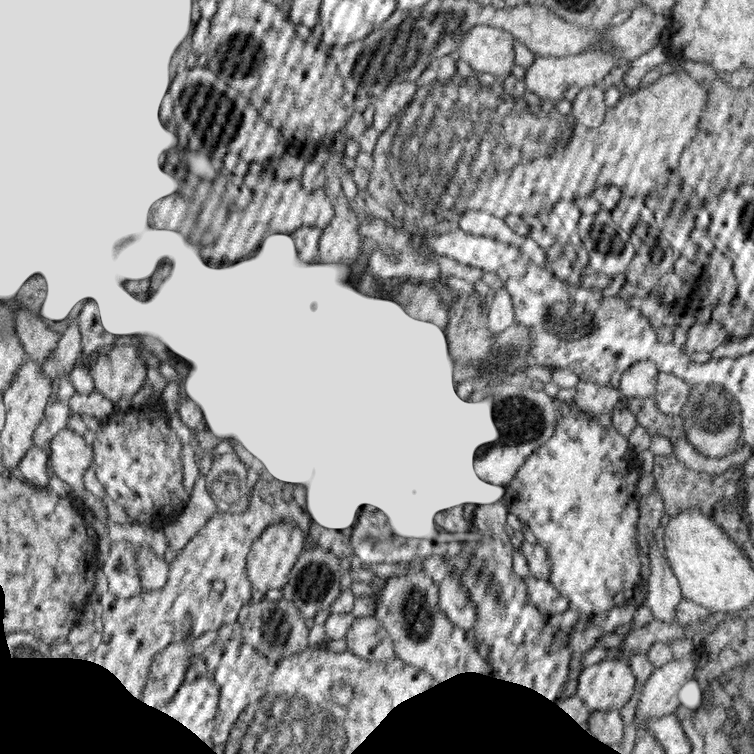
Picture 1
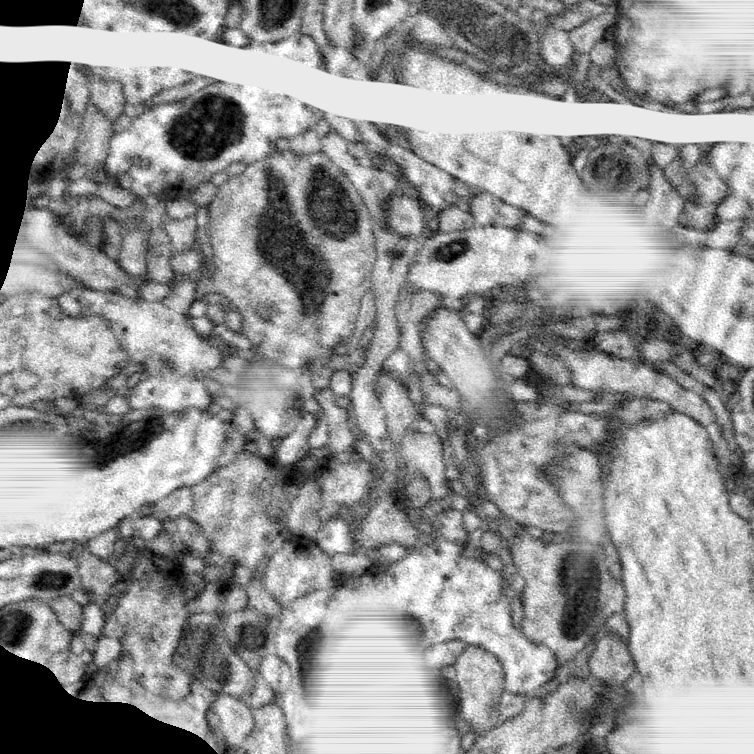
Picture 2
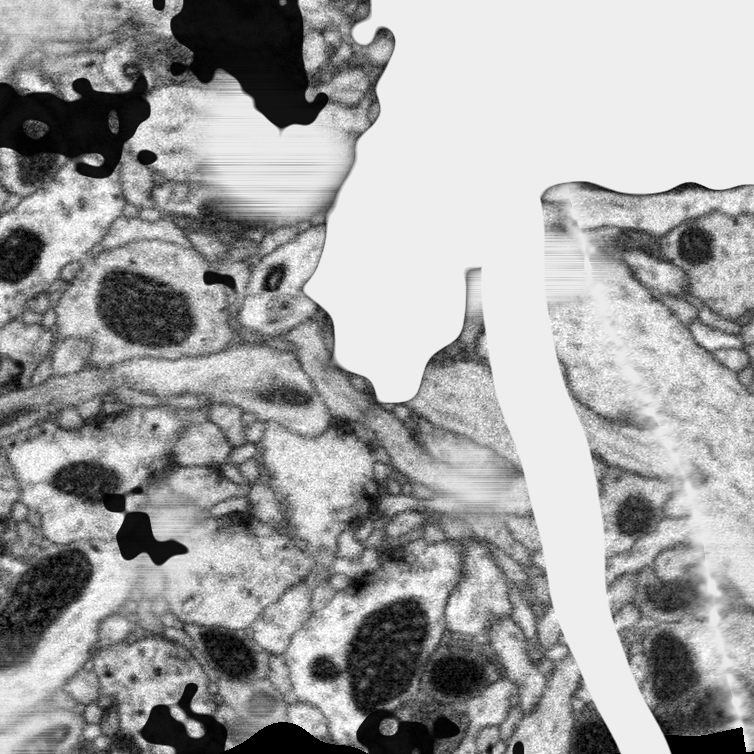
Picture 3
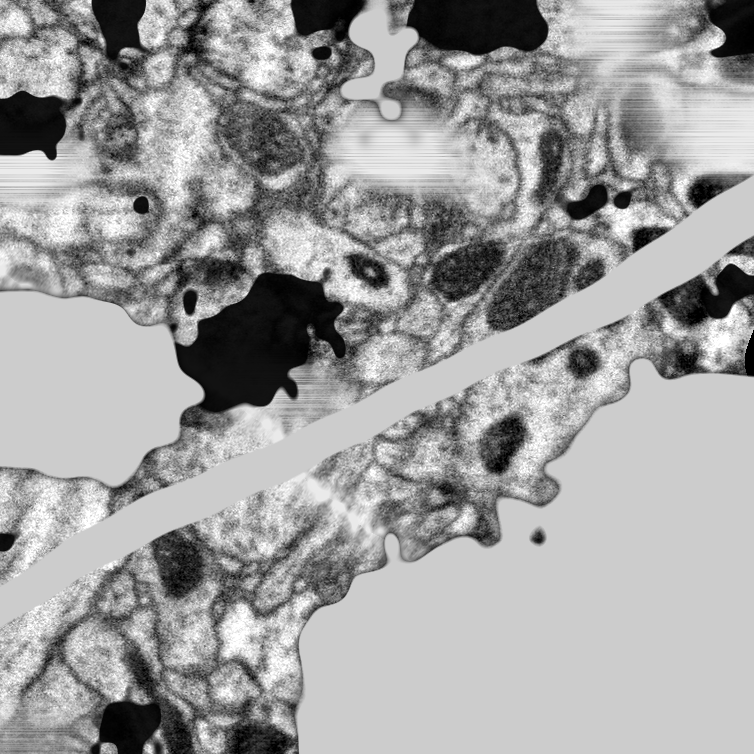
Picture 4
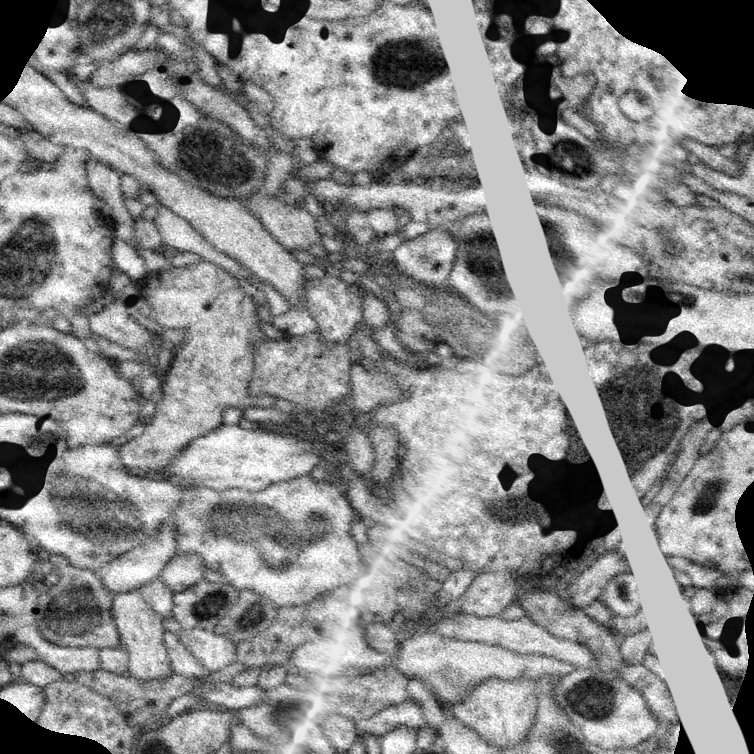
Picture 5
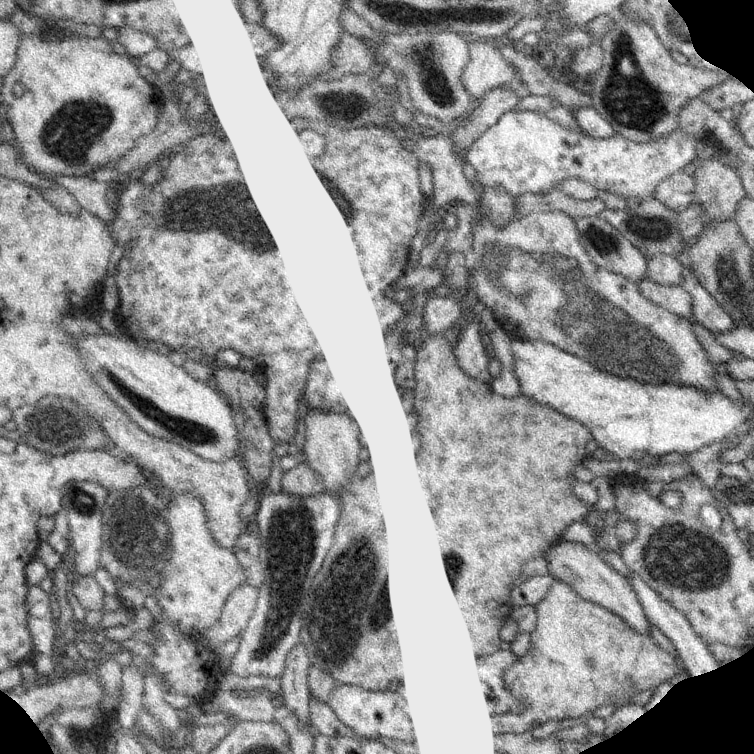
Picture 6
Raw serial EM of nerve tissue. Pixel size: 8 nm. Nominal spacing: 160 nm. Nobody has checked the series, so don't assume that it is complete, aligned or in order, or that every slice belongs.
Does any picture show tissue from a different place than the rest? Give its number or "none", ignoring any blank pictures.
1

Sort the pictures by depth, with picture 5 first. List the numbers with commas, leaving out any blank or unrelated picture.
5, 6, 4, 2, 3

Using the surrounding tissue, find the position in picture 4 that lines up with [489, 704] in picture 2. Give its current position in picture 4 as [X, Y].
[209, 732]

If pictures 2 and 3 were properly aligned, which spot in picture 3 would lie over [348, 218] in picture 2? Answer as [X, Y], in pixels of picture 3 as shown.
[187, 261]

